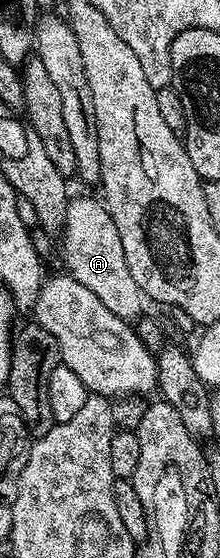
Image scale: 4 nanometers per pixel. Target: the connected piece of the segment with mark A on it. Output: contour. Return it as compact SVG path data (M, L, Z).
M93 198L70 199L69 206L65 209L61 236L66 271L94 292L111 312L125 321L136 319L142 313L143 295L131 276L119 230L104 203Z

